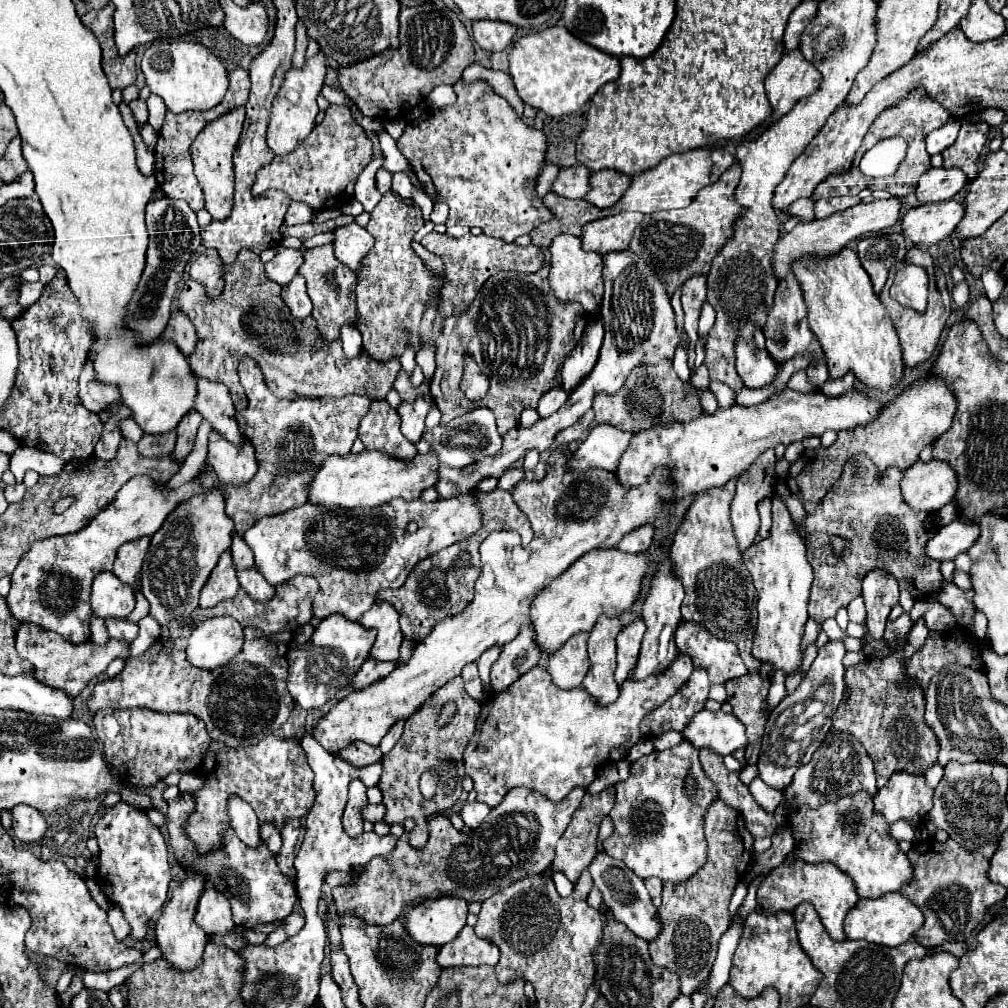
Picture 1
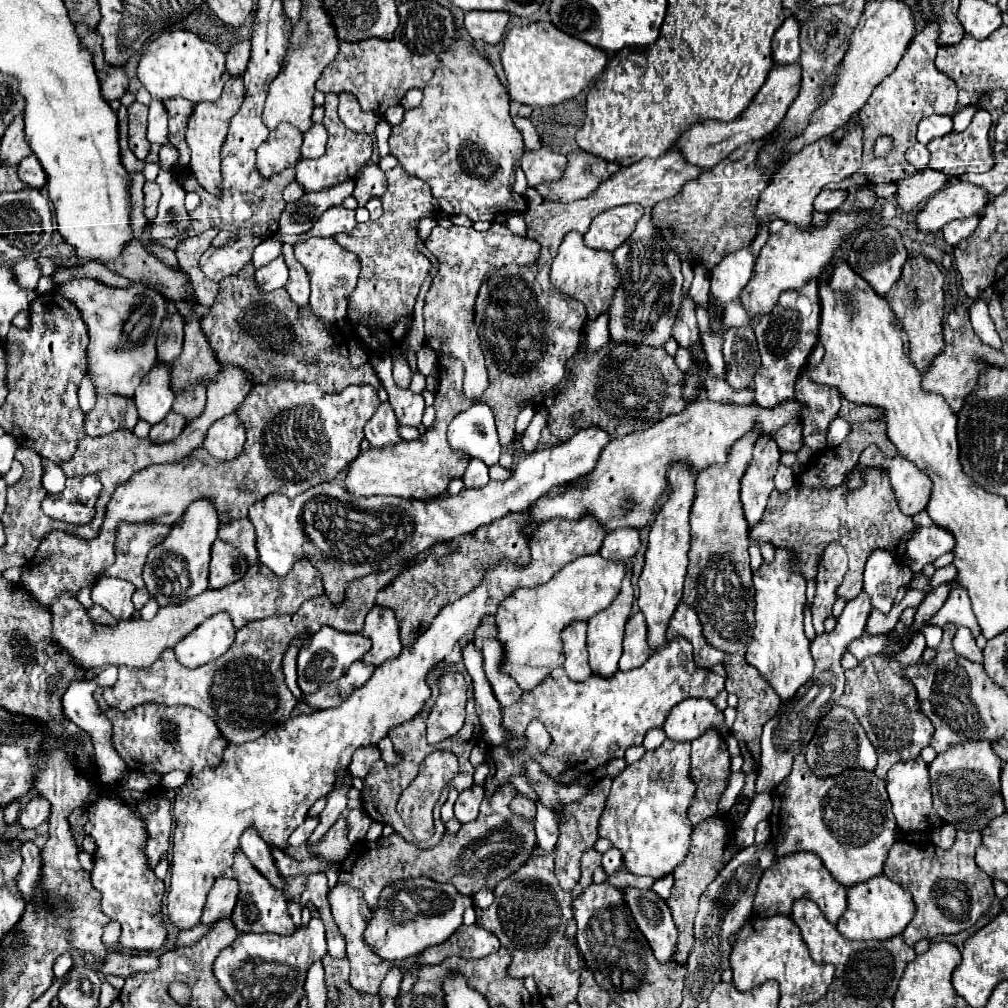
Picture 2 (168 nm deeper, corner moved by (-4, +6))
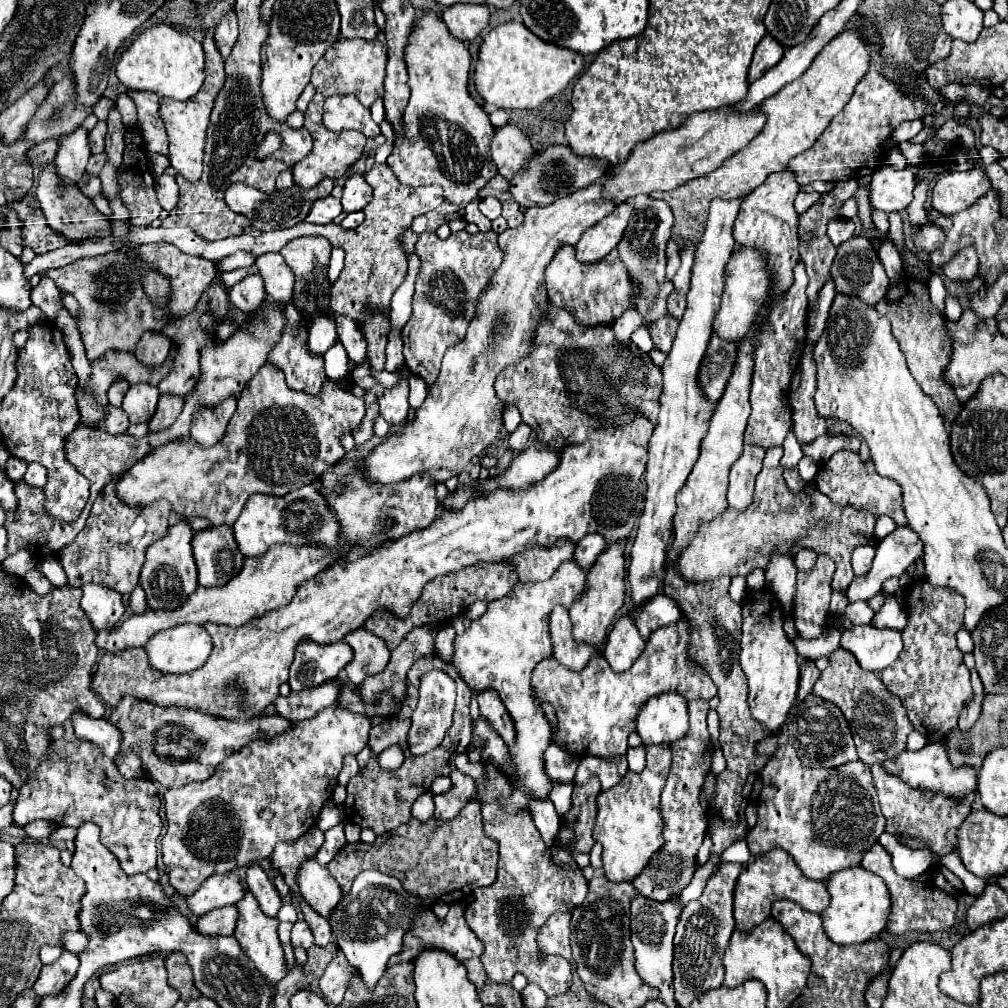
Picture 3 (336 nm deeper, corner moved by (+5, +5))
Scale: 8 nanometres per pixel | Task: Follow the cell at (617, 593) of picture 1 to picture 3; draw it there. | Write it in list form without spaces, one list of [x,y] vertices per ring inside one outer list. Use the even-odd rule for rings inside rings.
[[[566,561],[546,581],[518,581],[508,595],[490,601],[488,611],[474,619],[468,631],[454,637],[454,653],[448,663],[458,671],[472,691],[480,693],[482,689],[496,689],[506,711],[510,713],[510,719],[514,721],[516,739],[514,745],[508,745],[514,765],[514,773],[508,777],[512,793],[506,799],[498,799],[506,813],[530,809],[530,799],[548,799],[552,791],[552,781],[544,771],[544,751],[550,745],[550,725],[530,695],[530,679],[534,667],[552,655],[548,631],[550,609],[554,605],[570,607],[584,587],[586,571],[578,569],[574,561]]]

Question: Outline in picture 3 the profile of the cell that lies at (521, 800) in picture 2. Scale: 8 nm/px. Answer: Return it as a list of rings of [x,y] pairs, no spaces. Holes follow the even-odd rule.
[[[484,763],[484,769],[486,777],[476,779],[474,799],[480,803],[484,833],[498,843],[498,877],[490,887],[472,891],[474,901],[466,909],[466,921],[476,937],[484,943],[484,953],[480,959],[486,977],[492,983],[502,985],[508,983],[514,973],[522,973],[548,997],[566,993],[572,983],[570,963],[554,955],[548,955],[544,961],[538,959],[538,929],[534,929],[534,921],[546,921],[556,911],[566,911],[568,907],[579,906],[580,903],[582,905],[584,895],[580,891],[588,891],[588,881],[572,859],[572,853],[558,847],[546,849],[528,811],[508,815],[498,805],[498,797],[510,795],[508,779],[492,763]]]

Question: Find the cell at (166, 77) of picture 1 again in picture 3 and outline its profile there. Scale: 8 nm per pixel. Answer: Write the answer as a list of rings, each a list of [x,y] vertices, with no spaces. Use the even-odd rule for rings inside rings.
[[[160,23],[138,33],[130,47],[120,55],[116,63],[116,75],[128,89],[152,91],[160,97],[172,97],[186,101],[198,93],[204,81],[204,51],[202,45],[190,35],[178,33],[176,29]]]

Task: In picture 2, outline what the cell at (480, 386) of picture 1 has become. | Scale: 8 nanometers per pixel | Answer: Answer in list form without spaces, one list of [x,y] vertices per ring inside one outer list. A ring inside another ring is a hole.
[[[497,222],[491,224],[487,232],[477,232],[463,226],[435,226],[425,240],[425,246],[441,262],[439,274],[435,276],[425,298],[425,340],[437,354],[451,354],[463,362],[463,392],[469,400],[477,400],[489,386],[477,328],[473,326],[479,286],[487,280],[487,276],[491,276],[491,272],[497,272],[501,266],[535,264],[539,260],[541,246],[537,244],[537,240],[515,236],[505,224]]]

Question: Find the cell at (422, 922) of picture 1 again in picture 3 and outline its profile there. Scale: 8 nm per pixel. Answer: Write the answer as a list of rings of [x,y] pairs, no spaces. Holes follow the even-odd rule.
[[[362,871],[354,879],[350,891],[342,895],[340,903],[332,909],[328,917],[332,937],[336,939],[338,949],[346,955],[348,963],[358,969],[360,977],[370,989],[374,989],[374,985],[386,971],[388,959],[398,953],[398,949],[402,949],[402,933],[406,933],[420,909],[424,907],[416,897],[404,893],[402,883],[396,877],[384,875],[380,871]]]

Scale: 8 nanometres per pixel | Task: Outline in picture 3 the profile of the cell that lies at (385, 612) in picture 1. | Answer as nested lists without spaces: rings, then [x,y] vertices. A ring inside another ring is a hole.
[[[354,629],[350,631],[344,641],[352,647],[354,659],[346,665],[348,681],[354,683],[356,687],[362,685],[362,681],[368,675],[376,675],[384,671],[390,659],[390,651],[386,649],[384,641],[378,641],[372,633],[366,633],[366,629]]]

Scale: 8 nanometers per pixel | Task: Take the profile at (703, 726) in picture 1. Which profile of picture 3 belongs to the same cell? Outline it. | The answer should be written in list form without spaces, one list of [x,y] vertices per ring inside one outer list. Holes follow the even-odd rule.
[[[678,693],[650,697],[636,715],[636,733],[642,745],[658,745],[682,739],[688,729],[686,699]]]

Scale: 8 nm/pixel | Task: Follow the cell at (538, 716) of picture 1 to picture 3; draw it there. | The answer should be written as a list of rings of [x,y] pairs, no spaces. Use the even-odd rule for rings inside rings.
[[[686,617],[674,625],[656,629],[648,637],[648,645],[634,665],[624,673],[614,673],[600,653],[588,661],[582,671],[572,671],[560,665],[554,657],[536,665],[532,675],[534,701],[548,701],[556,709],[558,733],[556,745],[570,745],[572,755],[590,755],[590,741],[596,739],[596,757],[626,755],[626,739],[634,731],[634,717],[642,701],[652,695],[674,691],[686,699],[710,701],[716,695],[716,685],[708,673],[688,659],[690,623]]]

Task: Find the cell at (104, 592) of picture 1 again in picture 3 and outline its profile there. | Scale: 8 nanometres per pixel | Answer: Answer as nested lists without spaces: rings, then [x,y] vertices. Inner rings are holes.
[[[84,585],[80,609],[96,631],[114,629],[124,615],[122,595],[102,585]]]

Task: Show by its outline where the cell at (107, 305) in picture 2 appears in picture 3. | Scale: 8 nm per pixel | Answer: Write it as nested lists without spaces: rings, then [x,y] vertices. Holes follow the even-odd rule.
[[[114,381],[114,385],[108,389],[108,401],[110,401],[110,405],[120,407],[122,399],[124,399],[124,395],[128,391],[128,387],[130,385],[126,385],[126,381]]]

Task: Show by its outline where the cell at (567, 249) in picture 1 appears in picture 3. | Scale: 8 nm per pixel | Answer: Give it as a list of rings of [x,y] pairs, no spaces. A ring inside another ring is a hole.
[[[564,245],[546,267],[546,293],[552,305],[566,309],[582,327],[594,327],[600,323],[614,323],[626,309],[634,307],[640,289],[636,281],[630,279],[616,249],[604,261],[580,263],[574,257],[574,247]]]

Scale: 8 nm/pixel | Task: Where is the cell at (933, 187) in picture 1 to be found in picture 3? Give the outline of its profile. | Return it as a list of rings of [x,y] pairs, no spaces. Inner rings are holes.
[[[910,165],[902,171],[896,171],[892,167],[880,167],[878,173],[872,175],[870,205],[886,213],[906,209],[912,201],[912,191],[916,185],[914,175],[916,169]]]

